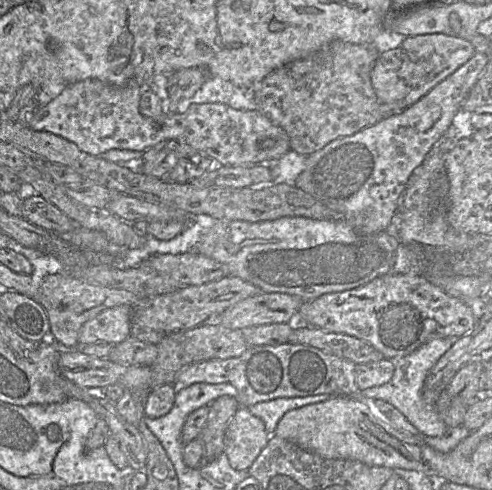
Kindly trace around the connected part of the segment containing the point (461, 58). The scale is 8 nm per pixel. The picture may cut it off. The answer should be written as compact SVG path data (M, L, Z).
M443 33L406 36L398 47L379 54L371 71L371 83L382 103L397 104L402 111L454 73L475 52L471 42Z

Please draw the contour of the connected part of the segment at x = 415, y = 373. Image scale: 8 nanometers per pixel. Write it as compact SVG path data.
M436 338L423 344L411 354L395 361L393 378L380 386L363 390L370 400L384 400L396 407L423 436L440 437L448 431L447 425L437 413L435 406L427 405L422 398L425 379L438 360L454 345L457 338Z

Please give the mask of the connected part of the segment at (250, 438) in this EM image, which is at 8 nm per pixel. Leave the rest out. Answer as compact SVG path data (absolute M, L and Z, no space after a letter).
M240 406L225 432L224 453L230 466L238 471L248 470L267 445L269 437L270 434L267 433L264 422L251 414L247 407Z

